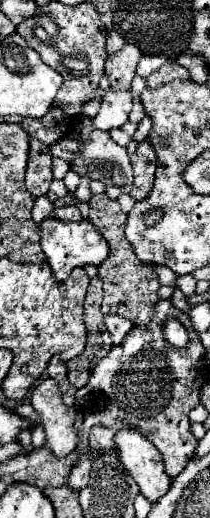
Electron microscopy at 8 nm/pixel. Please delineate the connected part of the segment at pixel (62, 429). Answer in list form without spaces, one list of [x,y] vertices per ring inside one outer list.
[[[44,379],[34,387],[30,397],[32,407],[40,413],[40,425],[46,431],[46,445],[56,457],[66,457],[78,447],[78,431],[74,427],[76,411],[64,405],[60,385],[54,379]]]

